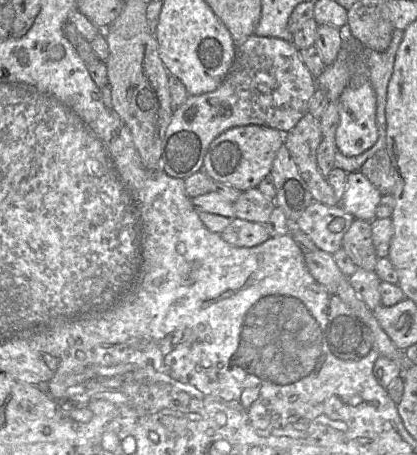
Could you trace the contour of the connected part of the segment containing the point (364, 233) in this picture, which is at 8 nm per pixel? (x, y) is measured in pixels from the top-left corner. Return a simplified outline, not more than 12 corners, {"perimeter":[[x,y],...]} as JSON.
{"perimeter":[[354,219],[342,248],[357,267],[375,270],[379,258],[371,222]]}

